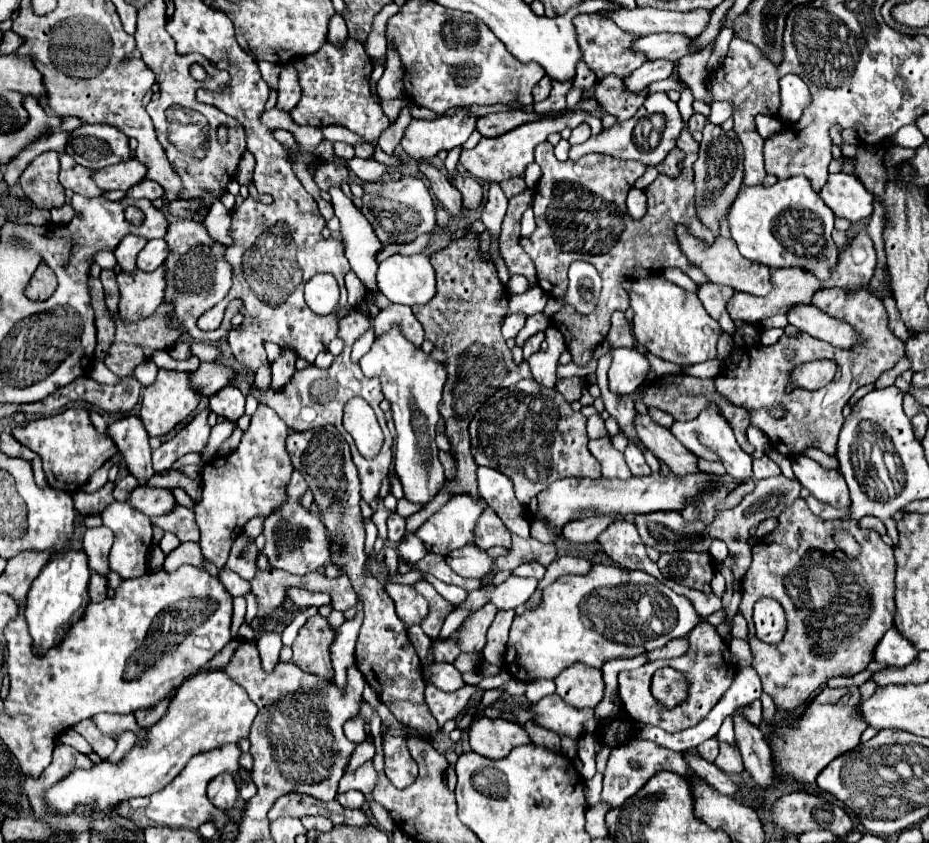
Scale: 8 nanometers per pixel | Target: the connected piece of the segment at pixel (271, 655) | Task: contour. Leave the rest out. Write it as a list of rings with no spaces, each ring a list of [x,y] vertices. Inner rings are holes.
[[[275,631],[263,633],[261,639],[257,641],[257,649],[261,653],[261,661],[263,661],[263,669],[271,671],[279,659],[279,651],[281,651],[283,643],[281,643],[281,635]]]

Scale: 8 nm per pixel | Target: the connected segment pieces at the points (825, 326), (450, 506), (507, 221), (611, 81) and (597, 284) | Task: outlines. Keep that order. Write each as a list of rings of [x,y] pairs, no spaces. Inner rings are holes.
[[[813,305],[793,307],[787,313],[787,319],[803,333],[809,333],[811,337],[827,341],[839,349],[851,349],[861,341],[861,335],[847,321],[829,317],[827,313],[823,313]]]
[[[455,495],[415,535],[427,545],[429,553],[447,557],[451,551],[473,541],[473,529],[485,507],[487,503],[483,499],[473,501],[469,495]]]
[[[525,189],[521,195],[509,199],[509,209],[503,219],[501,227],[501,257],[509,269],[509,275],[523,275],[527,277],[531,287],[537,287],[537,275],[535,275],[535,265],[531,257],[521,249],[519,245],[519,221],[521,215],[527,207],[533,203],[533,191]]]
[[[607,75],[607,77],[599,79],[593,87],[593,97],[617,121],[631,119],[637,113],[637,109],[641,107],[641,103],[645,101],[647,93],[649,93],[649,87],[639,91],[639,95],[627,91],[625,83],[617,75]]]
[[[575,261],[569,267],[569,291],[565,303],[577,313],[587,315],[595,309],[601,291],[601,277],[597,269],[587,261]]]

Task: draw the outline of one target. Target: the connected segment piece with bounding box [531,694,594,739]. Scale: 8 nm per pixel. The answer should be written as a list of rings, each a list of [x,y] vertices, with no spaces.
[[[557,694],[549,695],[549,697],[541,699],[537,705],[533,705],[533,707],[531,707],[531,711],[535,711],[535,713],[537,713],[535,721],[537,721],[539,725],[543,725],[543,727],[547,727],[547,729],[555,731],[559,737],[569,735],[571,739],[581,739],[581,731],[583,731],[583,735],[585,735],[583,721],[587,721],[587,719],[594,717],[593,708],[571,709],[571,707],[567,707],[567,703],[563,703],[563,700]]]

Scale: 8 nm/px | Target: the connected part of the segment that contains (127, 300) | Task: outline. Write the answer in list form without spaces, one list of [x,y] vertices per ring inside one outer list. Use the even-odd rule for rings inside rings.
[[[163,267],[143,273],[135,269],[133,273],[117,273],[117,283],[121,289],[121,317],[127,321],[137,321],[149,317],[161,303],[165,295],[165,271]]]

